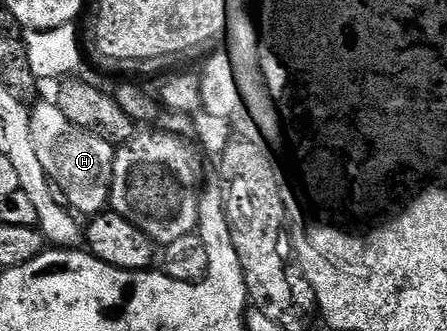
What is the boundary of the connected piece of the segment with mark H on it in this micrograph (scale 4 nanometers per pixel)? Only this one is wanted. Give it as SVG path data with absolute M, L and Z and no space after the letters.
M37 103L31 106L29 121L34 151L59 196L77 214L95 215L105 212L110 205L114 147L70 123L70 119L66 119L66 115L62 115L62 111L54 103Z

